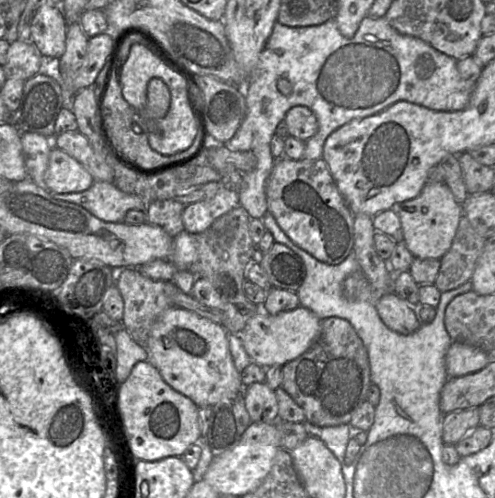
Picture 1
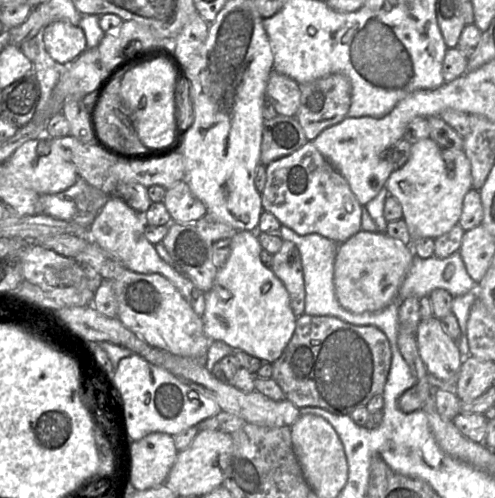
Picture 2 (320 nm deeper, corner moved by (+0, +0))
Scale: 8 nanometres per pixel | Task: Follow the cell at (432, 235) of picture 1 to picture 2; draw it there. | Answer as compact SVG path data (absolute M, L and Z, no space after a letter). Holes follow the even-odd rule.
M431 138L422 139L411 145L409 160L393 170L385 188L401 205L412 246L422 238L436 239L458 224L464 196L472 189L471 164L463 149L441 148Z

